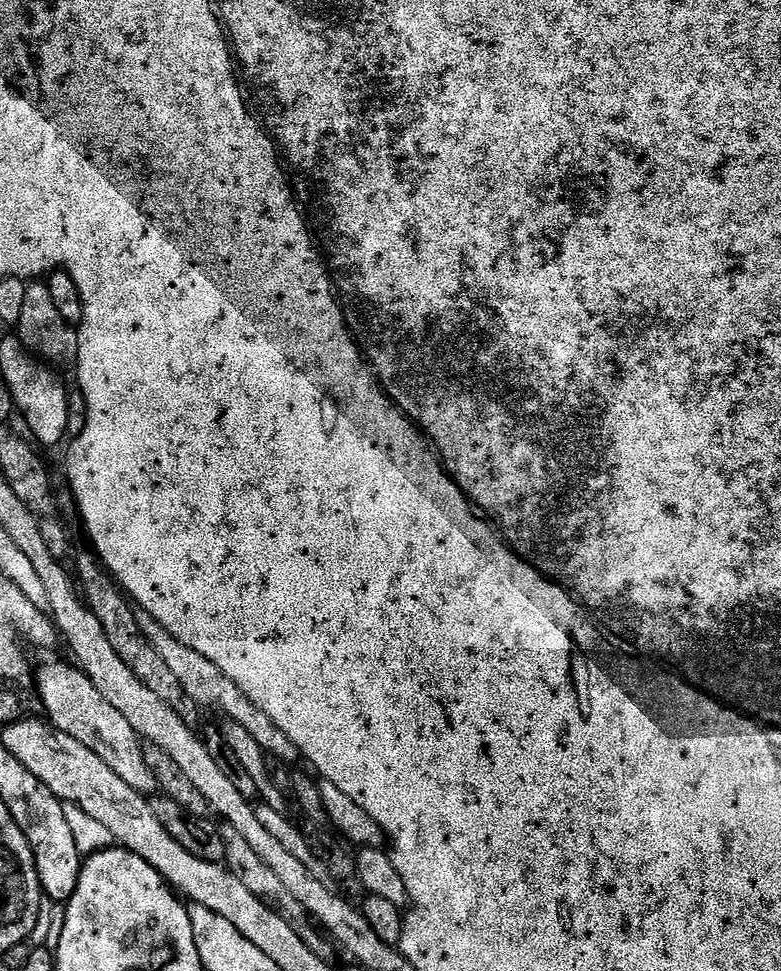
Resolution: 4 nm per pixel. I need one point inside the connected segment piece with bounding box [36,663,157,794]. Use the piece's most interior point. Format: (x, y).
(74, 707)

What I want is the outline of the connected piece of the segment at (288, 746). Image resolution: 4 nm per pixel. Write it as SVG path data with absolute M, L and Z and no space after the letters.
M137 611L136 618L138 626L142 630L142 634L146 634L146 638L150 642L150 646L154 646L154 650L158 650L158 655L162 657L162 662L166 662L166 666L174 673L174 678L178 678L178 683L182 685L184 693L192 699L201 709L213 708L216 712L221 712L231 723L242 726L247 733L254 736L258 746L262 746L264 752L273 759L278 758L288 764L301 759L301 749L287 738L282 730L270 721L254 702L250 702L250 698L246 698L246 694L242 694L242 690L238 690L238 686L230 678L226 678L226 674L222 674L222 670L218 670L218 666L214 666L214 662L210 662L210 658L206 658L206 654L198 654L198 650L190 650L190 646L186 646L182 642L178 642L178 638L174 638L174 634L170 634L170 630L166 630L164 626L155 620L150 614Z

